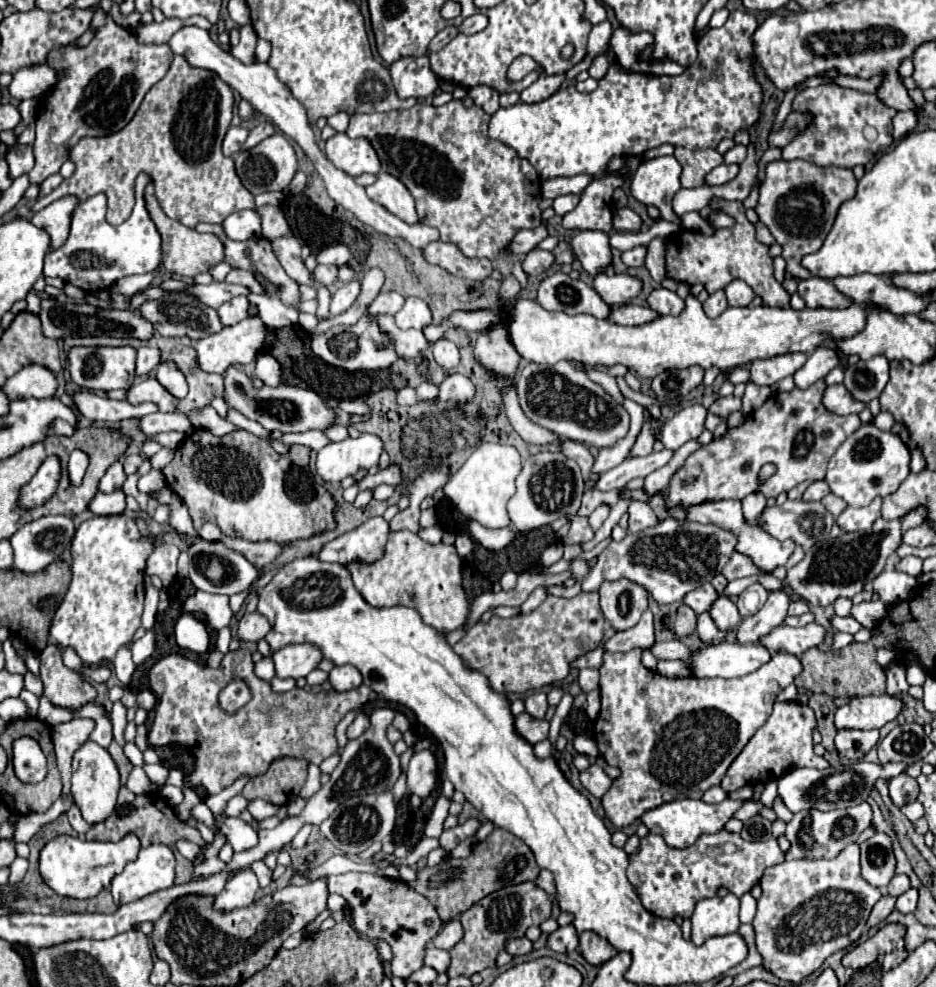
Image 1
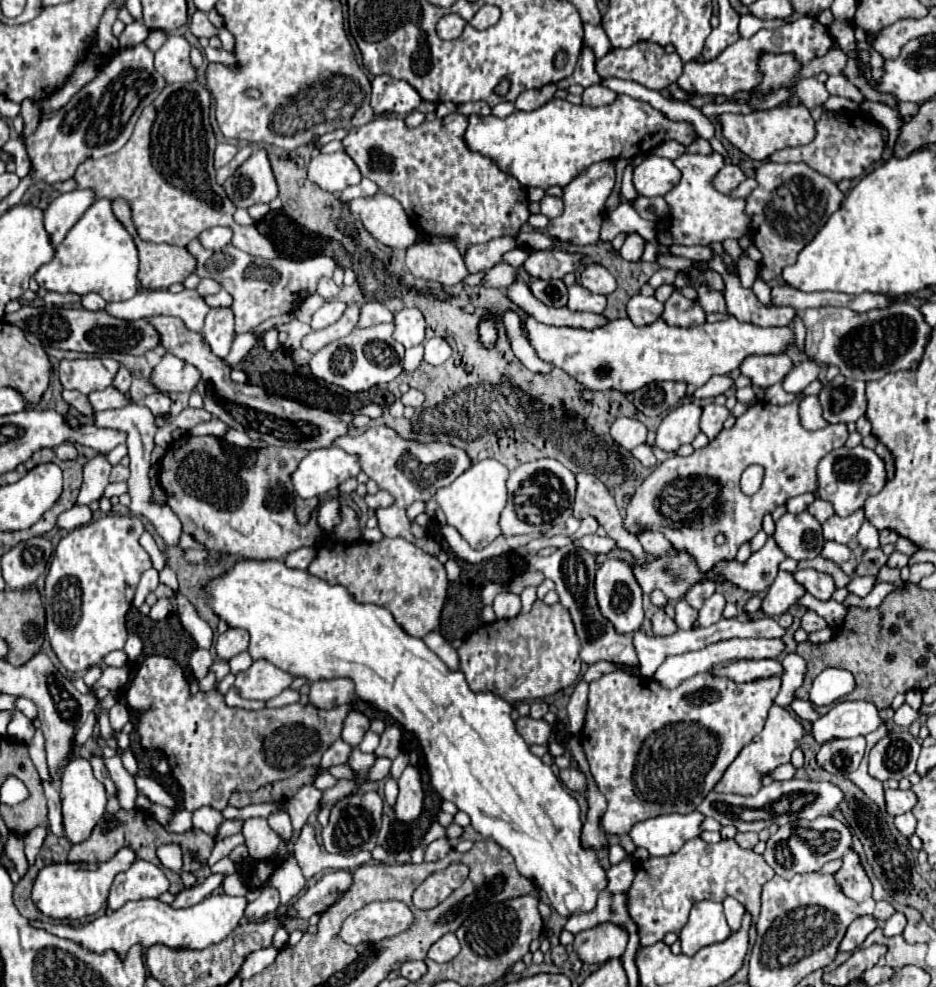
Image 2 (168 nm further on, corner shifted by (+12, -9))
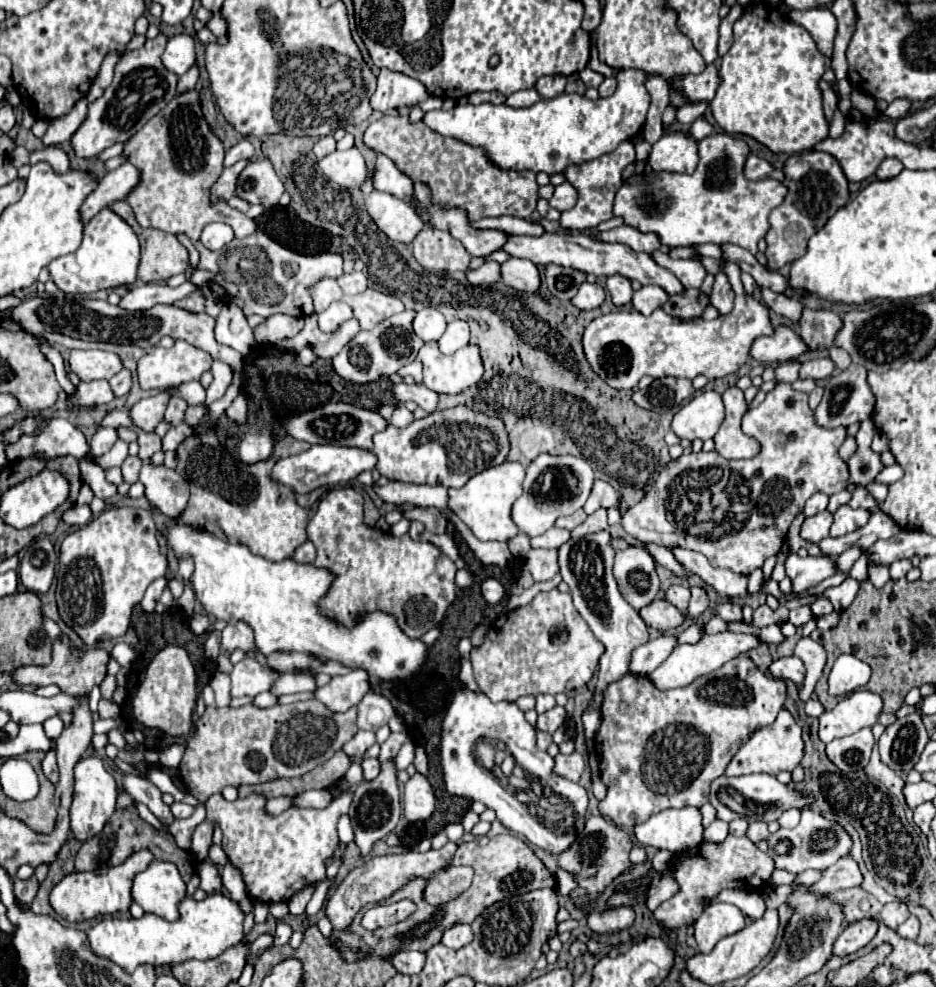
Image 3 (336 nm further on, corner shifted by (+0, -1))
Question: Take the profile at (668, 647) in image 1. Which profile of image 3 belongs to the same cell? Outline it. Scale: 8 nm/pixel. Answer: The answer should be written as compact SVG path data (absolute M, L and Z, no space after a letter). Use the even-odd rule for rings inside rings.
M716 633L716 635L704 635L698 643L686 643L686 645L678 645L668 659L648 675L648 679L658 687L658 689L674 689L674 687L686 687L692 681L696 681L698 677L716 671L718 667L722 667L726 661L754 649L754 645L758 645L758 637L754 635L744 635L744 633Z

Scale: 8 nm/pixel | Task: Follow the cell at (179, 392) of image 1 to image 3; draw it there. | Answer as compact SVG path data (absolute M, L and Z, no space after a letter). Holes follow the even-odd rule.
M172 397L170 403L168 403L168 409L166 409L166 415L164 415L164 421L170 423L172 427L180 425L184 421L184 411L186 411L186 401L178 399L178 397Z

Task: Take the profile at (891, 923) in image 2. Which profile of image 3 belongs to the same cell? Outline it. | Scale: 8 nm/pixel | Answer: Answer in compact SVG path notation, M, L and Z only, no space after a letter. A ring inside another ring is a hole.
M912 915L906 923L902 923L902 925L896 929L896 933L898 933L900 937L904 937L904 939L916 939L916 937L918 937L918 929L920 929L920 923L918 923L918 919Z

